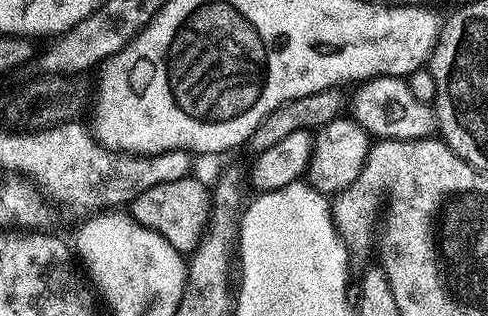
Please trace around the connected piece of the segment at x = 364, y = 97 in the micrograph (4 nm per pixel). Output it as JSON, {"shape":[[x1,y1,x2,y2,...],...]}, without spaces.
{"shape":[[378,76,375,80,359,83,357,88,358,93,352,96,352,119,371,137,378,140,425,140,435,135,433,107,419,102,403,77]]}

